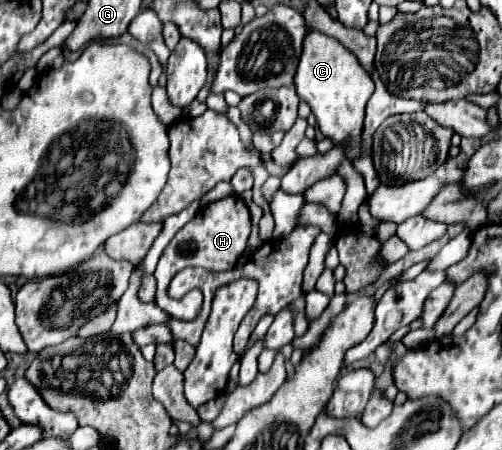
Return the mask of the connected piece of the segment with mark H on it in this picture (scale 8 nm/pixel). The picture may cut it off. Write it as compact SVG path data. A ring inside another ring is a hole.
M230 195L225 199L219 199L205 209L201 209L185 227L177 231L177 235L171 239L171 243L163 249L163 255L159 257L157 269L155 269L155 279L157 279L157 297L155 303L169 313L171 317L183 319L183 321L193 321L203 307L203 293L201 289L189 291L181 301L169 299L167 297L167 285L171 277L193 265L193 267L203 267L209 271L227 271L233 269L241 253L245 251L245 245L251 232L252 221L249 209L242 197L239 195Z

